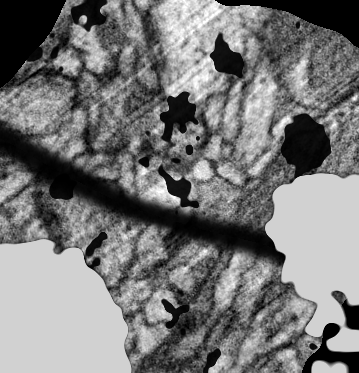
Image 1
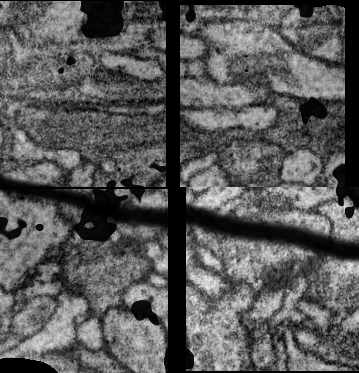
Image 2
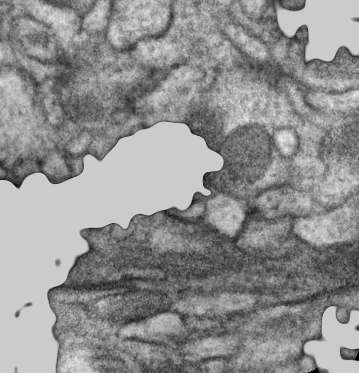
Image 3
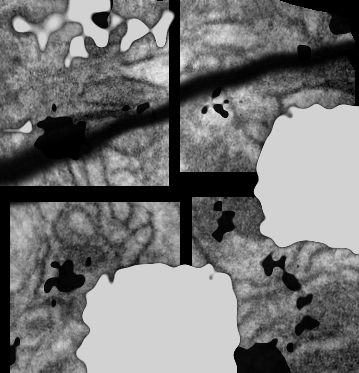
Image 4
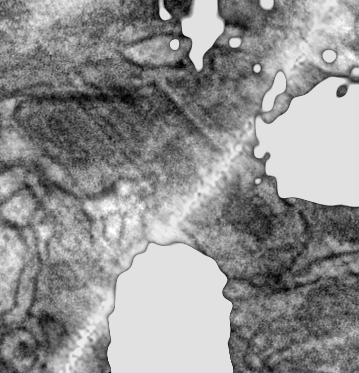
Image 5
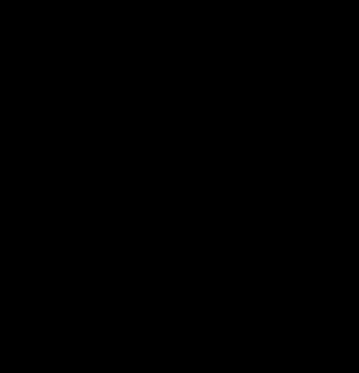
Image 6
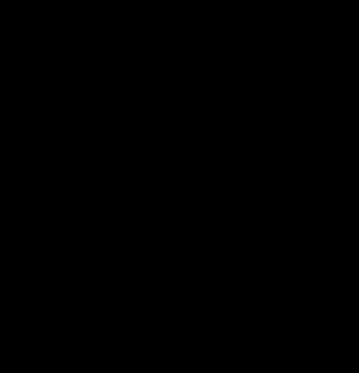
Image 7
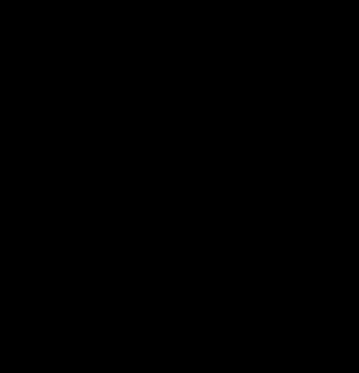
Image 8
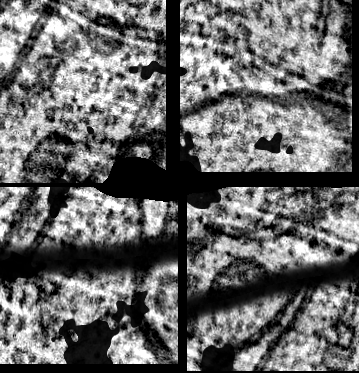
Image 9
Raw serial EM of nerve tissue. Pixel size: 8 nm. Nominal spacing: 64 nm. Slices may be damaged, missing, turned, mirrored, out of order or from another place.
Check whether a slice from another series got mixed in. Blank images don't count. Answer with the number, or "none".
9

